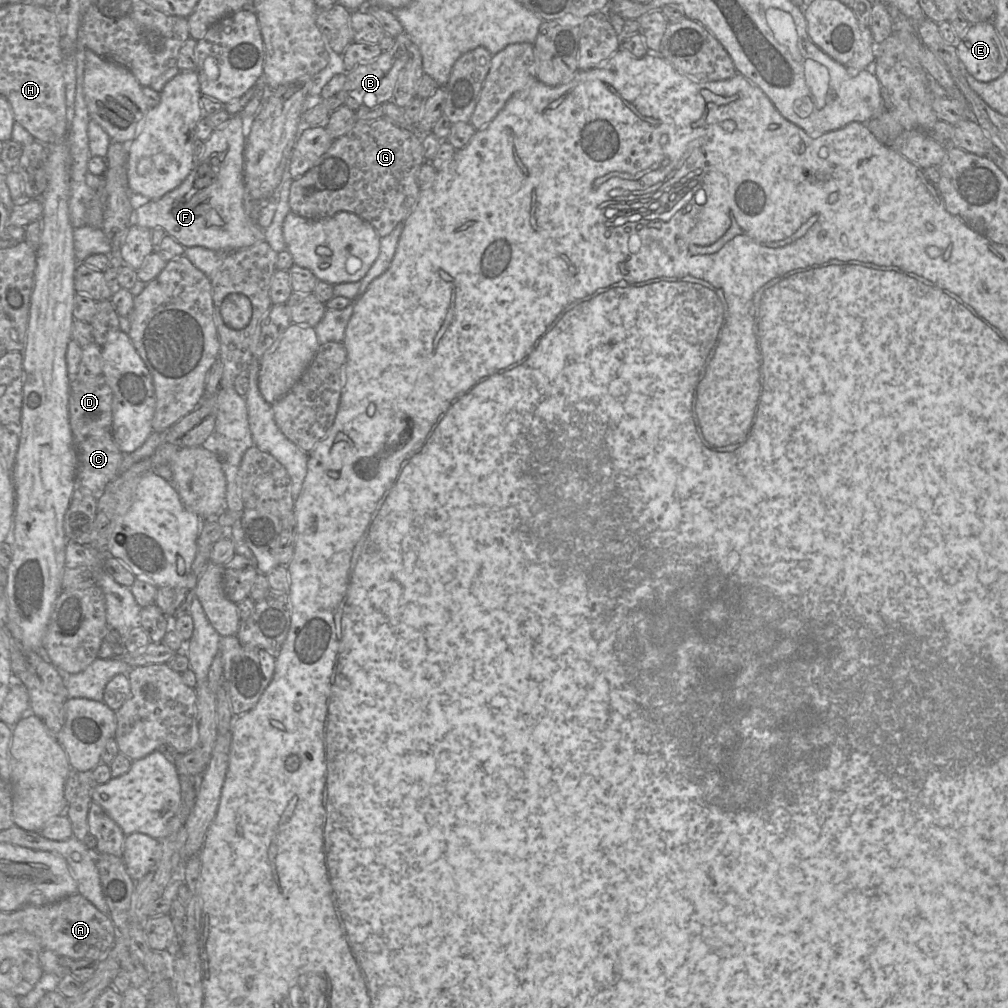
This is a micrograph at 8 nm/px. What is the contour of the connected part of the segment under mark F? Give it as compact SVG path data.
M239 113L230 116L224 125L212 131L210 137L204 141L203 153L193 161L190 173L178 187L159 199L136 198L133 223L148 229L162 228L184 248L200 246L216 252L231 253L264 241L264 229L257 224L257 221L247 216L243 206L243 151L243 118Z

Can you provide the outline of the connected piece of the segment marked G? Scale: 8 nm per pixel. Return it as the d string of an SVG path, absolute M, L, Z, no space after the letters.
M384 117L358 120L313 167L292 181L290 212L306 219L351 212L370 223L380 237L388 235L398 224L405 224L418 203L418 172L425 161L422 136L396 127Z

